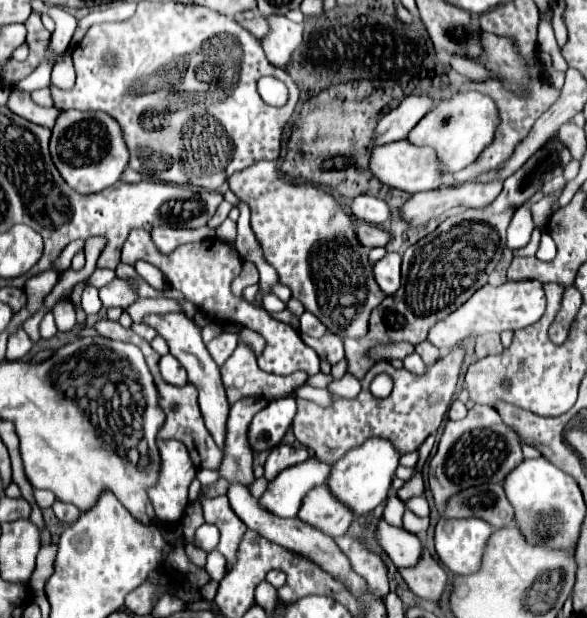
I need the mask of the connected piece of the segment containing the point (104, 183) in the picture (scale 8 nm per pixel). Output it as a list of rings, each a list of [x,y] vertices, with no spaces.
[[[63,111],[53,127],[51,157],[61,177],[77,193],[99,193],[115,185],[129,163],[119,123],[101,111]]]

